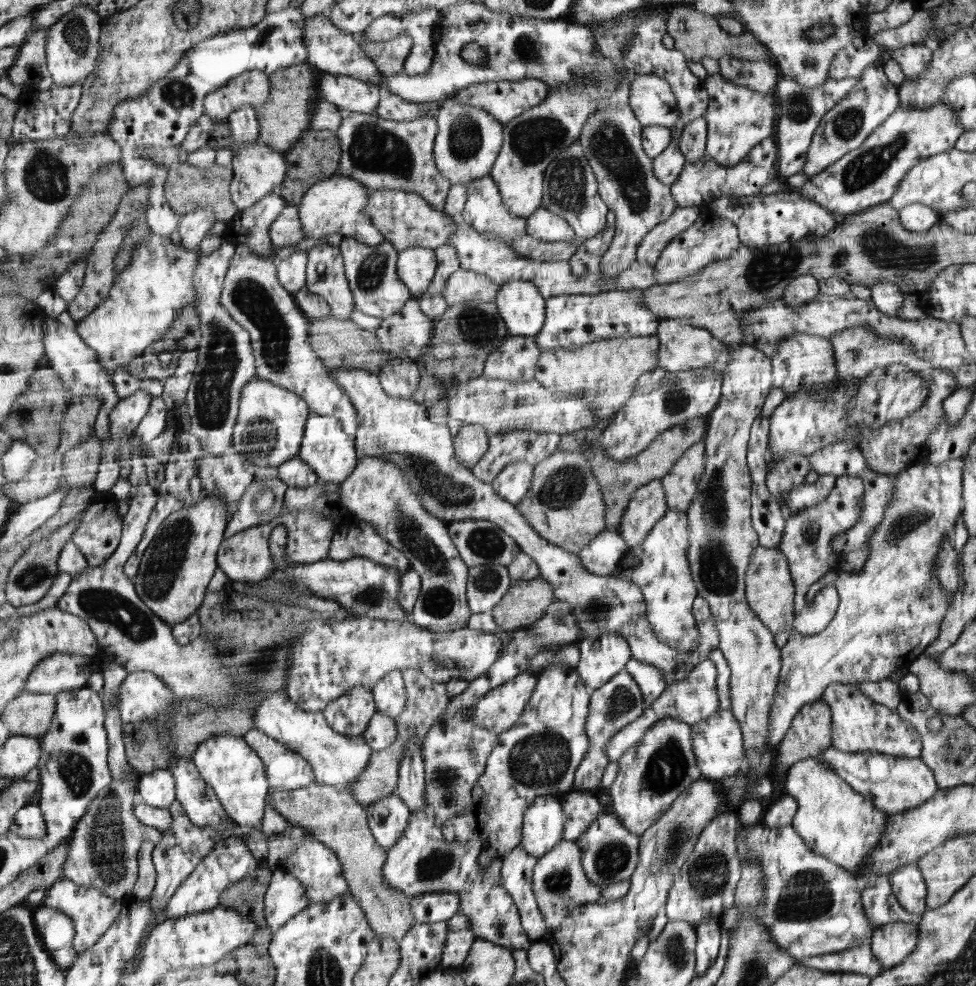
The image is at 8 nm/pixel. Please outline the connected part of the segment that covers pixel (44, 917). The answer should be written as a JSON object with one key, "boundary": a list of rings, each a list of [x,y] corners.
{"boundary":[[[49,907],[33,909],[33,922],[37,936],[54,964],[67,970],[77,960],[78,952],[73,947],[73,937],[76,931],[73,922],[66,914]]]}

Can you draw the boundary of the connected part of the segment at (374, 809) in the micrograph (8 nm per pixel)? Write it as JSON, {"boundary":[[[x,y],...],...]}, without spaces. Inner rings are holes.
{"boundary":[[[396,791],[390,796],[369,804],[368,821],[382,849],[390,850],[398,843],[409,826],[412,813]]]}

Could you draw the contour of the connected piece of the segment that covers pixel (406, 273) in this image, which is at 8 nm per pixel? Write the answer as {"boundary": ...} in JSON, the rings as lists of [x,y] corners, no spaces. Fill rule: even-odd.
{"boundary":[[[416,245],[405,248],[397,256],[397,275],[405,281],[412,296],[424,294],[437,270],[435,249]]]}

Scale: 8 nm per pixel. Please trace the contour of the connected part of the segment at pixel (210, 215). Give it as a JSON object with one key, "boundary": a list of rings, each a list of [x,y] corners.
{"boundary":[[[206,207],[194,213],[187,212],[181,215],[177,230],[182,238],[182,248],[189,251],[199,250],[206,231],[217,222],[215,212],[212,208]]]}

